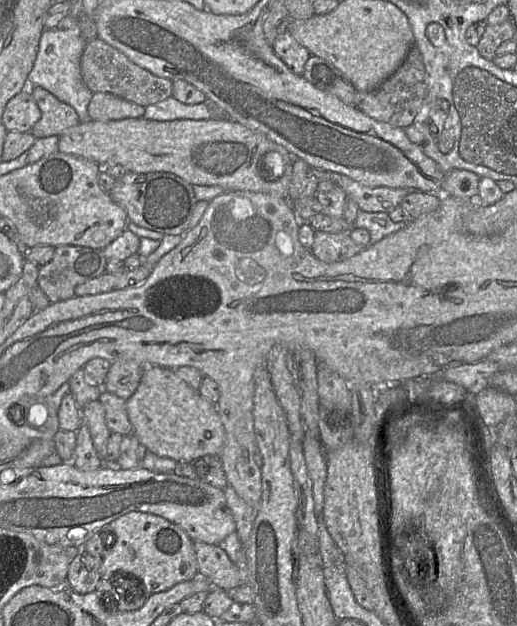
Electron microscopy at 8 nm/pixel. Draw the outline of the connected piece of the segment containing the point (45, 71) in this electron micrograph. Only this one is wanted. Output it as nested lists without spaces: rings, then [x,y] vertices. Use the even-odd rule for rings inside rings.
[[[79,26],[70,29],[45,28],[35,62],[28,75],[29,85],[43,87],[61,102],[73,107],[81,123],[92,120],[88,113],[88,105],[94,94],[81,77],[81,58],[85,47],[86,42]]]

